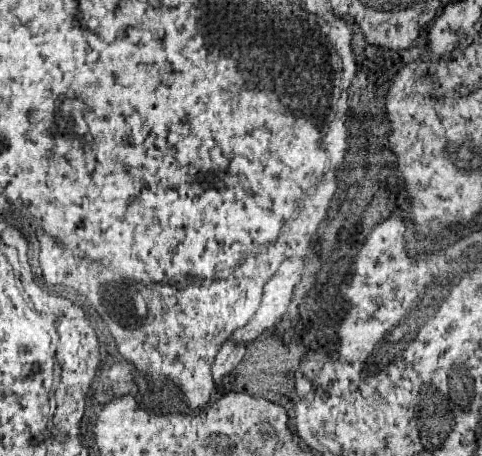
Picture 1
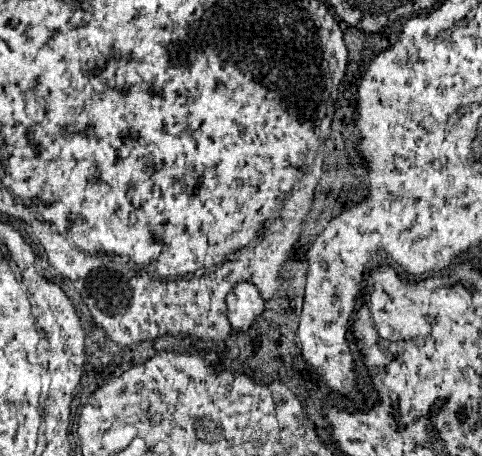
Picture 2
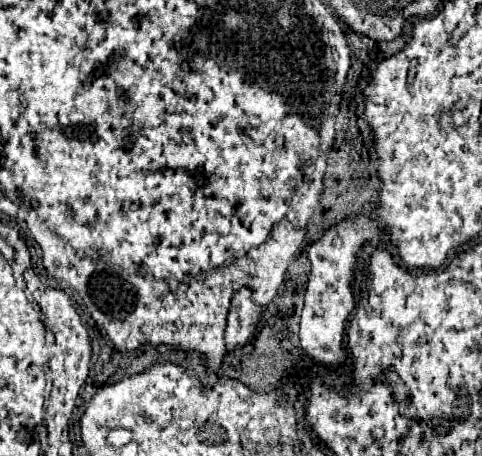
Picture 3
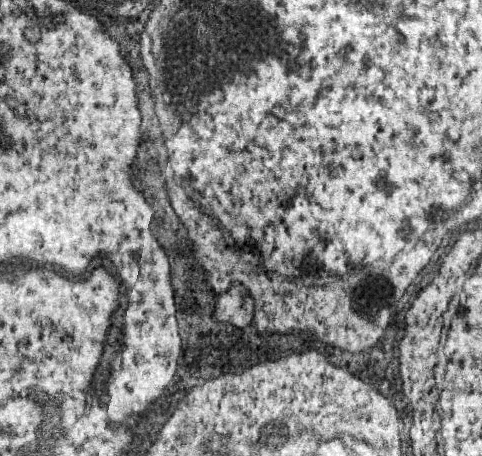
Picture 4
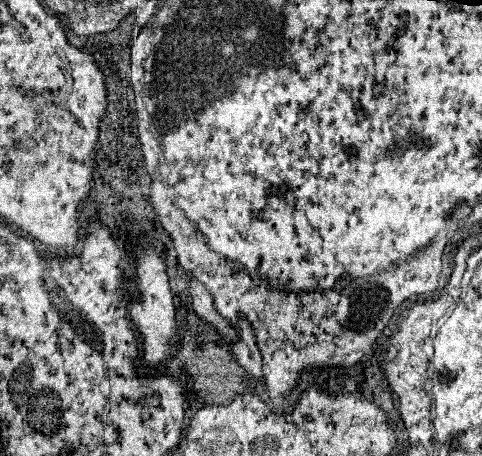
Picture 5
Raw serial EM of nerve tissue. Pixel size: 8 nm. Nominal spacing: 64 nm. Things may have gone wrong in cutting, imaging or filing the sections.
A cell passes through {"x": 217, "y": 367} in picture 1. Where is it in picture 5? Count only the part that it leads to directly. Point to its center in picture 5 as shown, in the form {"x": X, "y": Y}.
{"x": 248, "y": 356}

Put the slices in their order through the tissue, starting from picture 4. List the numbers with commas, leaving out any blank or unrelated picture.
4, 2, 3, 5, 1

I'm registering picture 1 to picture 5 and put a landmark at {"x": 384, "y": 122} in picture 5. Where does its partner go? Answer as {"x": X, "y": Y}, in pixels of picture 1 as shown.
{"x": 97, "y": 113}

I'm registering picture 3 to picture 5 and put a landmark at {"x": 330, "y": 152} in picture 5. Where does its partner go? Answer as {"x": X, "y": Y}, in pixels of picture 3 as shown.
{"x": 151, "y": 143}

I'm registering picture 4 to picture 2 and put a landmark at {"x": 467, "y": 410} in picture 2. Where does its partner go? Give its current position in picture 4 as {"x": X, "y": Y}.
{"x": 17, "y": 401}

